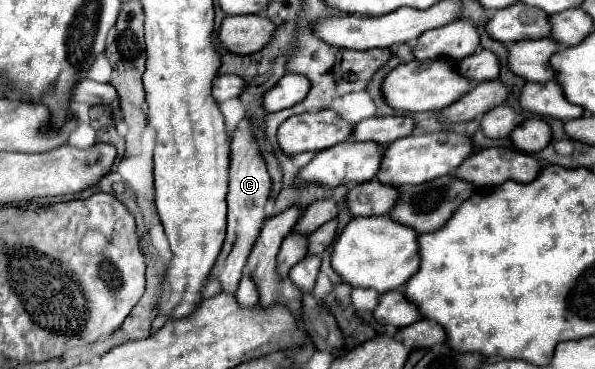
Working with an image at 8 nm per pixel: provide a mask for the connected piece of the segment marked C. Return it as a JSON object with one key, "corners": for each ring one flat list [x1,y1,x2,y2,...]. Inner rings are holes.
{"corners":[[246,115,238,123,238,127,232,135,228,197,226,197,226,201,228,201,228,231,226,231,224,247,222,247,218,261,214,265,214,271,210,275,210,281,206,283,206,287,202,291,204,299,212,297,220,291,228,291,228,293,236,291,240,277,242,277,242,269,246,265,246,259,250,257,250,247,254,247,254,239,258,239,260,229,264,225,264,219,266,219,264,207,266,207,266,201,270,199,270,191,272,191,272,179,266,169,266,161,260,153,260,147,256,143,256,137,252,133,252,121]]}

